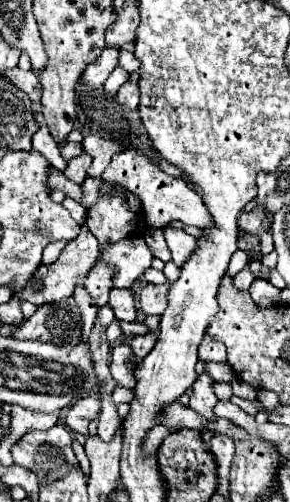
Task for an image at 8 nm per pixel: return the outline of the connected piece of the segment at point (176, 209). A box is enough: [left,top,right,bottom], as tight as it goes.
[102,149,214,229]

